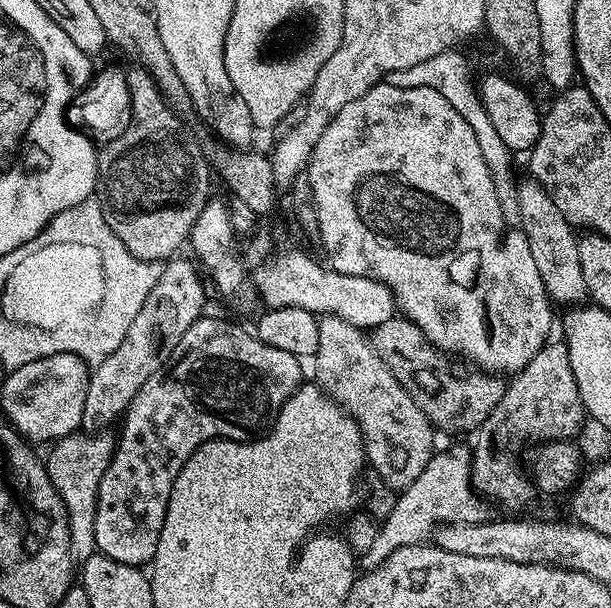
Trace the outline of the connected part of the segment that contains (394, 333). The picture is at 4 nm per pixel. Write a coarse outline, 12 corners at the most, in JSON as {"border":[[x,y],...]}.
{"border":[[410,319],[376,353],[437,429],[475,433],[506,384],[451,359]]}

